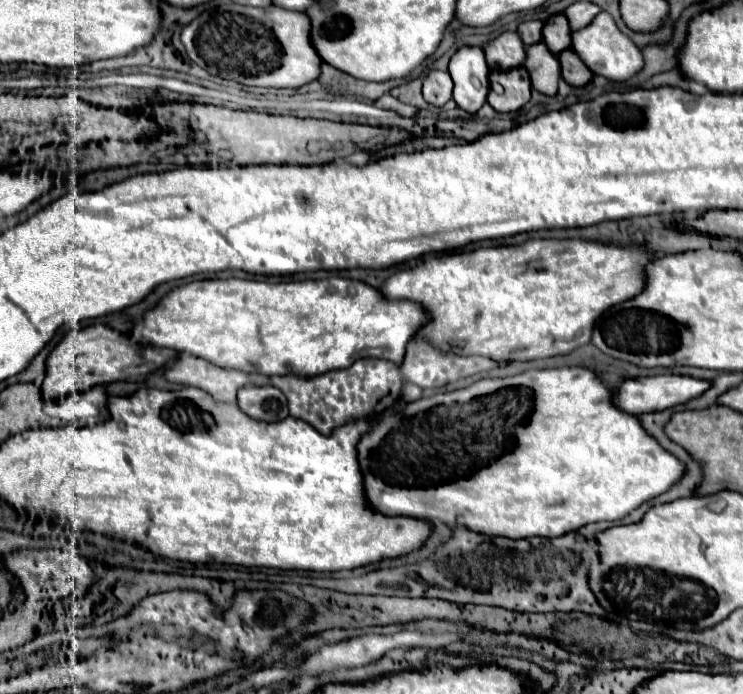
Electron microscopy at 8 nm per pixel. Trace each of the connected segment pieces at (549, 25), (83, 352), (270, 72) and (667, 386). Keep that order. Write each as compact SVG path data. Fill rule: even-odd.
M553 14L547 18L547 22L543 26L543 42L547 44L547 48L553 54L559 54L561 50L571 48L569 34L571 34L571 30L569 30L565 14Z
M93 324L79 332L67 332L67 336L53 348L47 358L47 374L41 382L45 398L59 398L69 392L85 392L97 384L111 384L117 380L143 382L153 370L177 360L175 350L157 350L151 346L139 346L129 334L123 334L107 324Z
M219 2L185 26L181 40L185 42L189 58L211 76L235 80L245 86L301 88L321 76L323 60L313 46L311 18L305 12L279 6L253 8Z
M675 374L649 376L649 378L631 378L631 380L625 380L623 386L617 390L617 396L619 396L617 402L619 402L621 410L631 412L631 414L661 412L665 408L673 408L673 406L685 404L693 398L699 398L711 386L713 386L713 382L709 382L709 380L699 380L699 378L693 378L693 376L675 376Z

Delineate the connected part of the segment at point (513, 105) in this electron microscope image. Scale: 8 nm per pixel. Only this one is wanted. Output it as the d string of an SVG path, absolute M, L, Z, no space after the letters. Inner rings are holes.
M523 66L509 68L509 70L491 70L489 78L499 82L505 88L505 94L499 96L493 90L489 92L487 102L497 110L497 112L513 112L525 106L531 98L531 82L529 74Z

